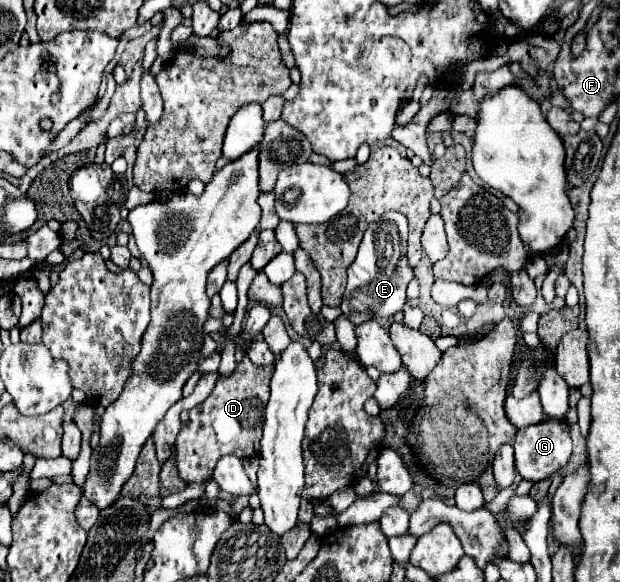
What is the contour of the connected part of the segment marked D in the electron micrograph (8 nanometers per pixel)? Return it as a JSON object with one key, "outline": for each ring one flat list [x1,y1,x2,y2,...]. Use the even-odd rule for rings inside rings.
{"outline":[[245,356,229,376,219,376,205,402,189,410,189,422,181,428,175,444,175,464,181,480,187,484,211,480,215,464,223,454,233,454,241,460,259,456,261,426,265,422,265,402,269,400,271,374,273,364,255,366]]}

